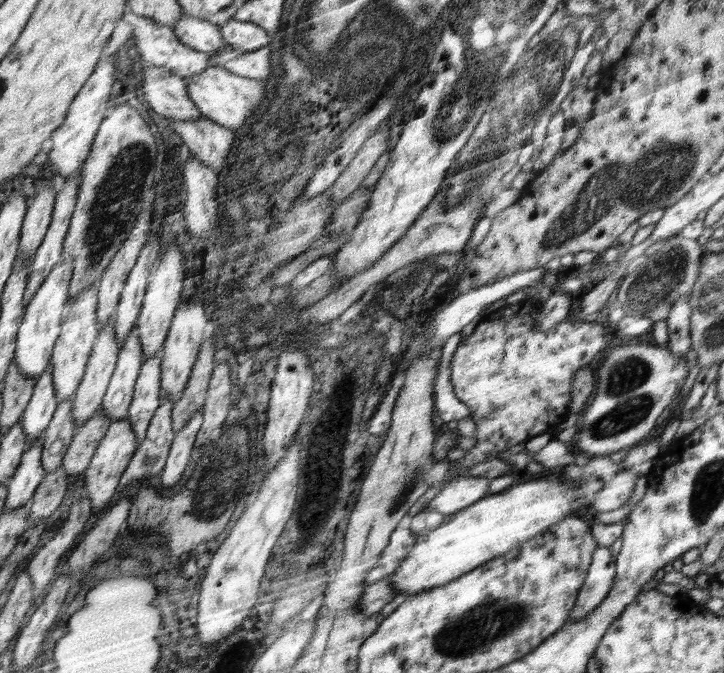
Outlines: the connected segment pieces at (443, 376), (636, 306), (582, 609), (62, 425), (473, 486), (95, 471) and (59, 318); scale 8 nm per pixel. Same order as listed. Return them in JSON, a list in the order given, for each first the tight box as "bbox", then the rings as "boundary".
[{"bbox":[434,333,471,424],"boundary":[[[456,333],[450,336],[441,348],[441,366],[434,379],[434,396],[436,396],[436,407],[438,416],[444,424],[459,421],[461,418],[471,417],[467,404],[462,402],[456,395],[451,384],[451,360],[456,352],[457,346],[462,344],[463,335]]]},{"bbox":[616,234,702,322],"boundary":[[[676,234],[664,242],[658,241],[660,250],[644,258],[634,271],[624,276],[616,296],[617,302],[630,316],[650,316],[654,322],[666,320],[672,303],[680,296],[690,292],[698,278],[702,250],[696,239],[686,239]]]},{"bbox":[567,546,615,623],"boundary":[[[598,546],[593,554],[592,566],[589,568],[584,586],[577,596],[577,602],[573,608],[567,623],[580,620],[596,605],[599,605],[610,592],[615,577],[615,560],[611,547]]]},{"bbox":[42,396,76,475],"boundary":[[[74,396],[63,400],[58,405],[49,426],[44,430],[44,450],[42,450],[42,466],[45,475],[54,472],[62,465],[68,446],[76,433],[76,423],[72,417]]]},{"bbox":[426,473,489,516],"boundary":[[[475,473],[450,481],[448,485],[444,484],[440,493],[426,509],[434,509],[445,516],[453,515],[489,495],[489,482],[488,479],[478,477]]]},{"bbox":[84,418,138,520],"boundary":[[[128,418],[122,421],[116,421],[109,425],[109,431],[102,438],[102,442],[98,444],[97,452],[94,453],[92,463],[88,470],[84,472],[84,496],[90,494],[91,518],[95,520],[98,512],[106,508],[106,504],[110,502],[110,498],[117,492],[116,486],[120,481],[120,476],[124,474],[124,470],[129,466],[130,460],[137,453],[138,440],[137,434],[134,433],[133,426],[130,425]]]},{"bbox":[15,256,73,378],"boundary":[[[61,256],[59,261],[52,267],[46,280],[34,294],[34,300],[29,304],[23,325],[21,326],[15,362],[19,364],[22,374],[30,378],[41,378],[46,371],[47,364],[53,356],[53,348],[57,339],[60,338],[61,326],[69,300],[69,284],[73,276],[73,260],[71,256]]]}]

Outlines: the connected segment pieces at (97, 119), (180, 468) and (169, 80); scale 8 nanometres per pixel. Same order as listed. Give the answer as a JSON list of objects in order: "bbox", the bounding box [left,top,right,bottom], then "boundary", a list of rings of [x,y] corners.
[{"bbox":[48,52,116,177],"boundary":[[[116,52],[98,63],[93,76],[90,76],[89,81],[73,100],[64,122],[50,136],[52,147],[48,154],[48,160],[51,162],[52,168],[62,177],[70,176],[81,170],[85,160],[89,158],[89,152],[95,142],[94,137],[98,127],[105,120],[104,112],[106,112],[106,104],[108,104],[108,98],[110,98],[110,88],[115,82],[116,60],[114,60],[114,55],[116,55]]]},{"bbox":[159,410,202,489],"boundary":[[[198,410],[188,424],[175,434],[170,453],[159,476],[162,479],[162,488],[172,489],[178,485],[182,472],[186,470],[186,466],[190,462],[191,452],[202,422],[202,410]]]},{"bbox":[140,64,204,121],"boundary":[[[146,64],[140,98],[148,108],[168,120],[193,121],[204,117],[189,99],[187,82],[166,67]]]}]

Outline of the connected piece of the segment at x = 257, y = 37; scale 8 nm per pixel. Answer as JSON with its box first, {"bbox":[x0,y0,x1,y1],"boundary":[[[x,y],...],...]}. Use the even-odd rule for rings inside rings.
{"bbox":[219,20,268,53],"boundary":[[[232,20],[219,27],[222,38],[238,53],[254,52],[268,44],[268,34],[261,25],[249,21]]]}

